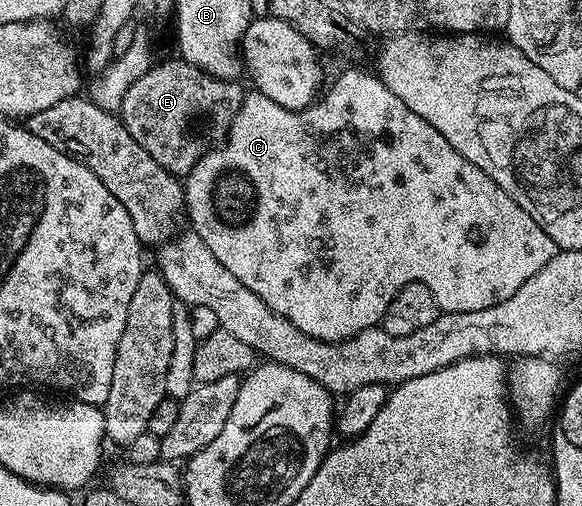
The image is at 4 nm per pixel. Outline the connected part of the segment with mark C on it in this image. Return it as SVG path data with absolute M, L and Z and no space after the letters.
M346 69L324 97L325 93L309 109L295 111L280 107L280 103L272 103L272 99L263 93L247 92L224 140L206 152L184 177L184 211L194 224L191 225L193 232L208 243L208 251L212 251L212 255L216 255L216 259L220 259L220 263L224 263L224 267L228 267L228 271L248 287L248 291L258 295L276 315L288 319L292 327L317 341L346 341L366 329L381 326L388 303L392 303L396 291L409 281L424 283L424 287L432 291L442 313L484 311L484 307L496 307L496 303L504 303L504 299L516 295L520 286L528 283L528 279L532 279L532 275L536 275L536 271L554 257L554 240L539 227L536 219L532 219L532 215L517 205L491 177L484 175L480 167L468 163L468 159L464 159L464 155L460 155L456 147L436 131L436 127L424 123L416 111L404 107L404 103L384 87L380 77L360 69Z

